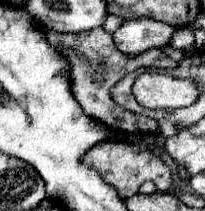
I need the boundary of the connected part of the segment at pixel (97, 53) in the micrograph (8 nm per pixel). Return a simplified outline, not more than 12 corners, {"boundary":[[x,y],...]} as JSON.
{"boundary":[[41,26],[71,68],[87,116],[115,132],[159,134],[153,118],[111,98],[129,72],[175,68],[163,50],[125,56],[103,28]]}

